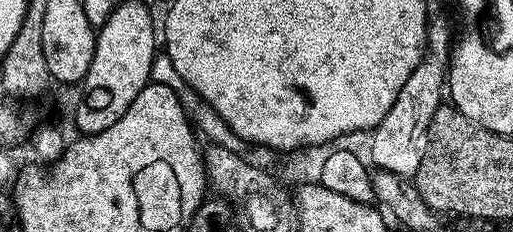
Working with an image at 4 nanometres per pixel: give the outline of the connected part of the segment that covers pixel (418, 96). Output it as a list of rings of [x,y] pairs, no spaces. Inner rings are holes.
[[[431,17],[426,31],[425,57],[417,68],[404,80],[404,88],[396,96],[396,104],[388,108],[388,116],[374,127],[370,138],[370,158],[378,170],[394,172],[401,178],[413,179],[420,168],[422,152],[426,148],[426,133],[432,116],[444,102],[444,87],[448,82],[448,67],[452,53],[452,34],[442,18]]]

